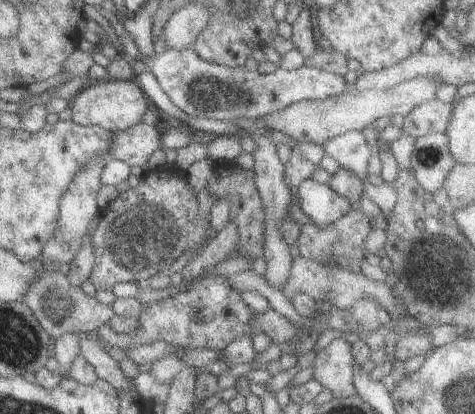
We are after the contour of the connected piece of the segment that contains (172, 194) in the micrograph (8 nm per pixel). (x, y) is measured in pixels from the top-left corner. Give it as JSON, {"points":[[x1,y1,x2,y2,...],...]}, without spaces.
{"points":[[152,168,140,184,119,192,101,209,99,218,95,220,96,228,91,232,91,247,94,257,89,281,95,289,109,291,116,283,139,281,168,268,182,253,190,255,192,249,203,246,212,239,217,231,218,223,205,221,197,211,197,194,189,187,183,173,164,174,158,168]]}

